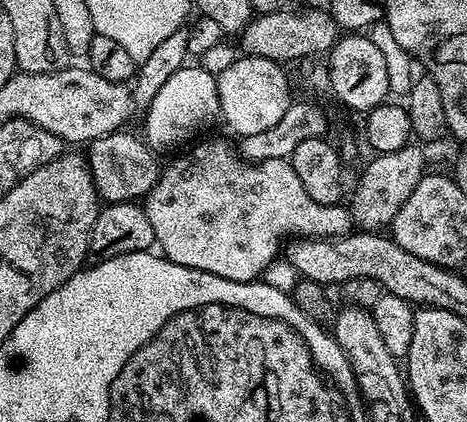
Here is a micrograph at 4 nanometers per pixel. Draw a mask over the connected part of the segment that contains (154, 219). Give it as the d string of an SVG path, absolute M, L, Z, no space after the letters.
M225 139L201 142L194 142L186 155L169 164L166 162L156 185L143 200L147 221L151 221L154 244L158 248L161 246L160 254L175 265L206 271L227 281L251 283L264 276L267 265L282 254L283 244L290 237L342 239L354 230L348 206L341 203L319 205L319 201L312 200L289 159L250 163L242 158L234 144L232 147Z

